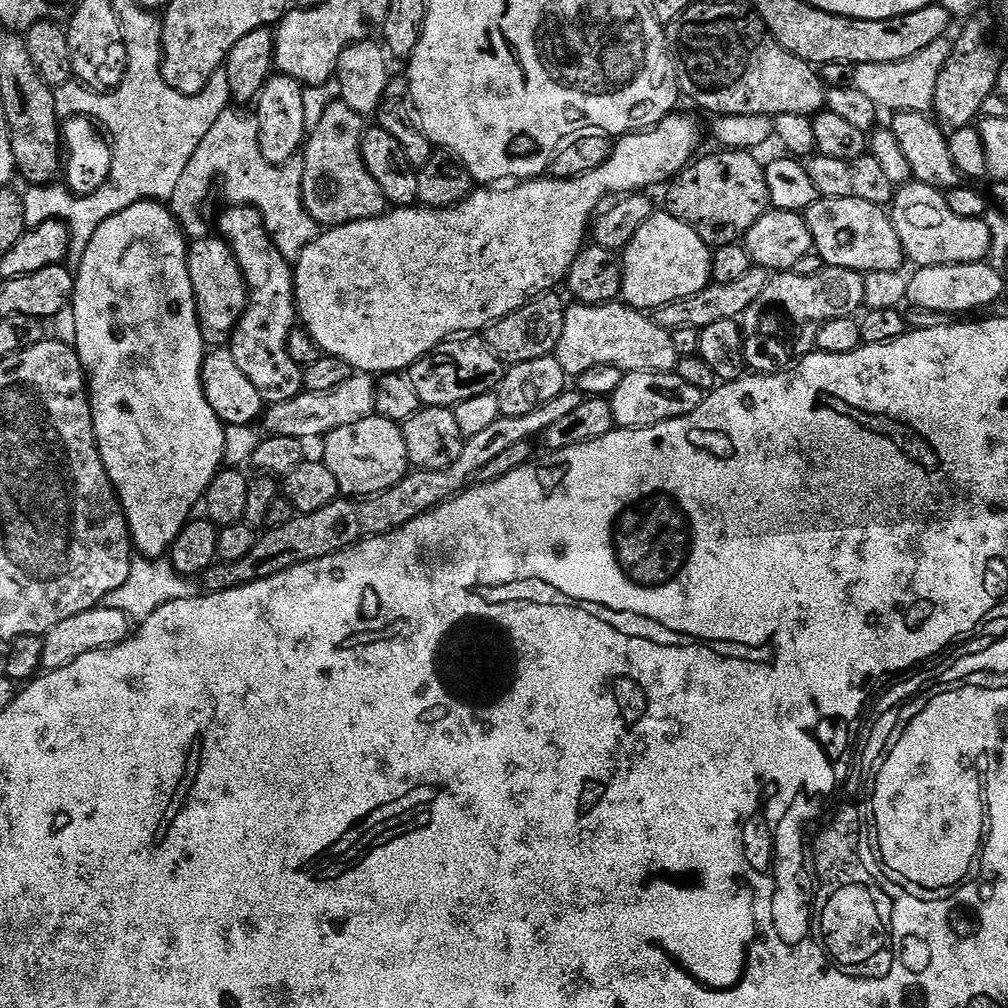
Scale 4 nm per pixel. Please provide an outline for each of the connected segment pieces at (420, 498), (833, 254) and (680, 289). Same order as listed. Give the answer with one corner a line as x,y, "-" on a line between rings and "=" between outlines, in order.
565,390
558,394
558,398
538,406
538,410
530,414
500,416
498,422
493,422
487,430
465,440
462,454
458,454
458,459
446,466
446,470
412,470
390,490
379,492
377,496
361,500
341,498
330,502
330,506
322,510
314,510
314,514
298,514
293,520
286,522
286,526
268,528
257,539
254,550
250,550
246,558
229,564
217,562
210,570
206,570
202,577
203,591
225,592
266,578
274,578
294,566
333,556
344,548
353,548
362,540
368,540
372,536
384,536
395,528
414,522
414,518
433,512
439,504
447,504
452,497
459,496
479,477
482,470
486,470
493,458
499,458
504,451
510,450
510,446
518,446
518,442
535,441
535,436
536,439
543,437
544,432
554,426
554,422
559,422
561,418
567,418
573,410
578,410
584,399
586,397
580,392
=
821,198
811,204
803,217
810,226
815,255
821,256
829,268
845,268
863,274
874,270
898,272
905,267
903,264
906,264
906,257
898,238
898,230
894,230
891,215
879,204
866,202
862,198
=
666,210
656,211
650,218
650,222
646,222
646,226
642,226
638,234
634,234
634,238
622,250
622,263
624,265
623,303
641,310
655,310
670,302
690,298
708,287
712,279
712,252
709,244
702,242
702,238
698,238
698,234
694,234
694,230
686,226
686,222
674,218

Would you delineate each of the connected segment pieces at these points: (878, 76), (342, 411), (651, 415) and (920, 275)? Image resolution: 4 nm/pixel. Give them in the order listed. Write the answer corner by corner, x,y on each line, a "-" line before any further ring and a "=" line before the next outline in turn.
931,44
922,50
922,54
914,54
914,58
906,58
902,62
886,62
885,64
858,64
852,73
852,87
862,90
870,102
874,102
877,109
888,111
888,114
898,112
923,112
933,111
934,86
938,86
938,74
942,63
942,50
940,44
=
353,374
342,386
333,392
306,392
290,398
290,402
271,405
262,417
263,431
269,436
294,438
311,442
312,439
323,438
329,432
338,430
342,426
350,426
362,418
373,415
376,410
374,394
376,380
368,374
=
625,372
610,403
616,428
653,428
667,420
694,414
702,406
705,395
678,378
675,372
=
988,262
979,264
943,264
916,268
908,276
907,303
922,312
937,312
946,318
956,318
959,312
976,314
979,308
988,308
1004,292
1005,277
991,268

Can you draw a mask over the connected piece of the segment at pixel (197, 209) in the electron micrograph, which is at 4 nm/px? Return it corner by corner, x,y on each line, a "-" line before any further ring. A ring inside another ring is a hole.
232,106
222,110
210,134
206,134
198,150
194,150
194,158
190,158
172,195
170,211
189,241
204,240
210,235
210,228
204,225
204,203
212,187
220,183
229,205
257,208
274,246
278,246
287,260
295,262
322,231
304,205
304,165
299,159
291,160
289,164
266,162
258,146
258,122
254,118
236,120
235,110

